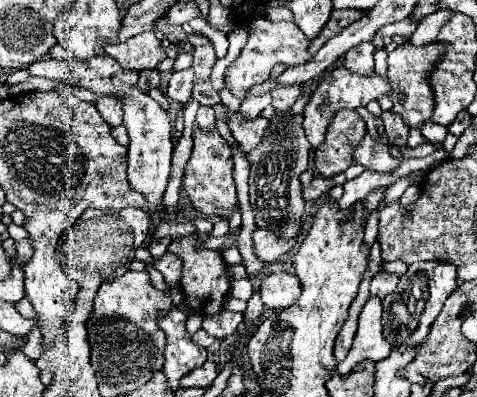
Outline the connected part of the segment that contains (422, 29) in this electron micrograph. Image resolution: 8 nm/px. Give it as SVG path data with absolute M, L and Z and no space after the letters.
M438 10L436 14L430 14L428 18L424 18L424 22L420 22L416 32L410 36L410 42L414 46L426 46L438 42L438 32L450 20L450 16L452 10Z

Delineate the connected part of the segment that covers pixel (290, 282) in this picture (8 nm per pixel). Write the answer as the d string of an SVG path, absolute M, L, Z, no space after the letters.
M272 272L260 280L260 298L264 306L272 310L282 310L296 300L300 292L300 282L294 274L288 272Z

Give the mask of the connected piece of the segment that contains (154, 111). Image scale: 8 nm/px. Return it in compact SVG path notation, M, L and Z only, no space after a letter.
M136 86L126 90L122 98L124 108L124 126L128 128L130 146L128 146L128 182L130 186L146 198L146 208L150 214L164 212L164 190L170 178L170 158L174 150L172 130L170 130L170 116L160 108L156 100L142 94Z

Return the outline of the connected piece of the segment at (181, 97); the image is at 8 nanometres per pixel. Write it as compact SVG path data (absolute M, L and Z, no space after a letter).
M180 70L180 72L172 72L168 88L166 88L166 96L176 102L176 104L186 104L190 102L190 92L192 92L192 82L194 82L194 70Z

